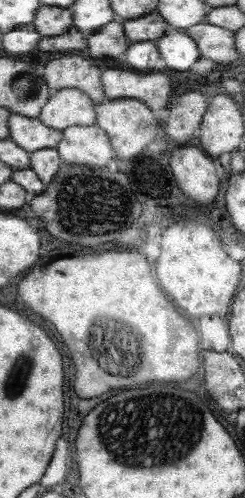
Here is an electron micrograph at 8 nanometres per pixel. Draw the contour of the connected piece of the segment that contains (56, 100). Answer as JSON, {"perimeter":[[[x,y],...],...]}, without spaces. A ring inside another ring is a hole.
{"perimeter":[[[65,88],[55,92],[37,118],[43,125],[56,130],[73,125],[87,127],[97,120],[94,105],[81,90]]]}

